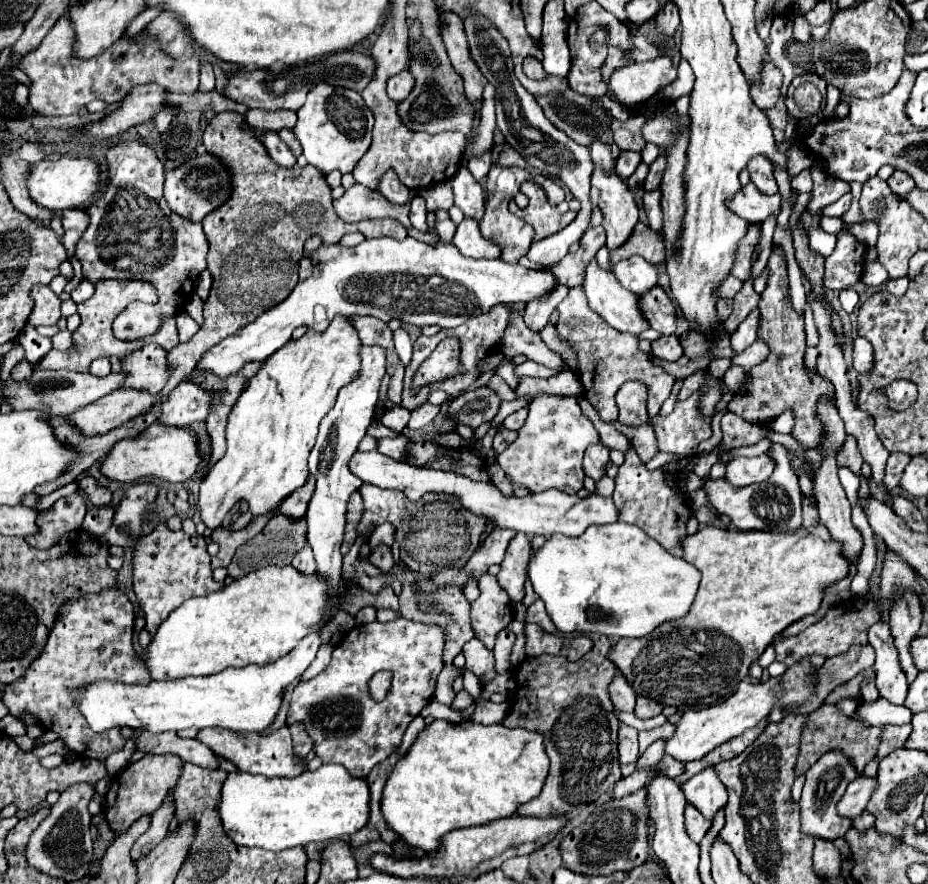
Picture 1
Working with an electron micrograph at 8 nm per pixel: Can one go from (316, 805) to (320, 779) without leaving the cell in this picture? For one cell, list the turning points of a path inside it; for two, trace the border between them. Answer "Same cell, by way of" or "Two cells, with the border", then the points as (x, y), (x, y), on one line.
Same cell, by way of (320, 792)

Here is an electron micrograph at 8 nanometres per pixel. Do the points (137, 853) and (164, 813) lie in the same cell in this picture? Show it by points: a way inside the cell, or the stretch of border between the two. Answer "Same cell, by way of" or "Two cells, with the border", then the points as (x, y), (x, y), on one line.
Same cell, by way of (143, 841)

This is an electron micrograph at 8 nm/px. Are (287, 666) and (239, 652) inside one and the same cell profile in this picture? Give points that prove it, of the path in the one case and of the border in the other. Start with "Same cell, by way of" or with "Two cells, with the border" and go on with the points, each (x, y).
Two cells, with the border (229, 669), (244, 668), (251, 664), (267, 665), (268, 663), (280, 660), (280, 657), (287, 656), (295, 648)

